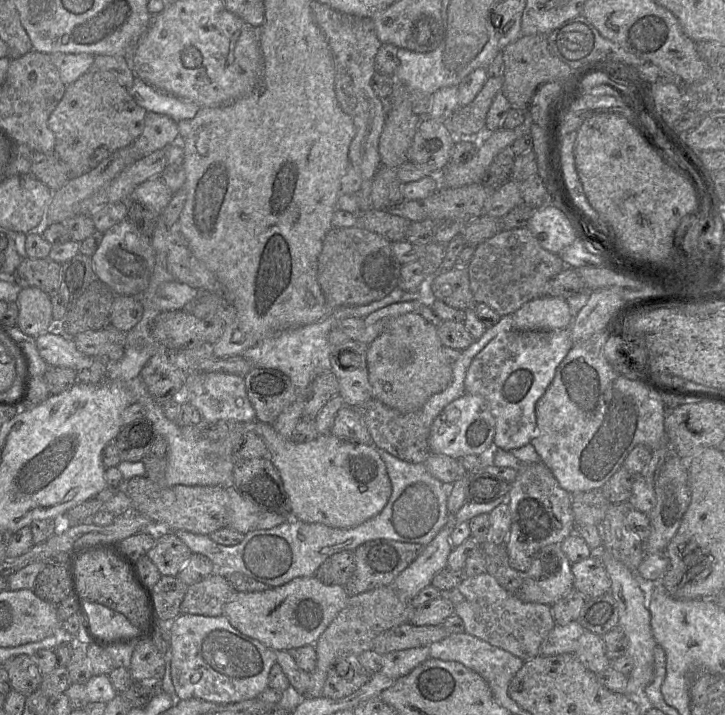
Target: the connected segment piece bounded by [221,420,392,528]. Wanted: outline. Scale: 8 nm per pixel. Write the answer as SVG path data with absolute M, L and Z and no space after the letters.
M254 420L238 424L228 436L221 439L223 454L232 455L234 445L250 431L265 442L267 457L281 476L294 519L333 528L350 528L380 513L391 496L387 469L374 445L344 442L331 433L297 443L282 437L271 424Z

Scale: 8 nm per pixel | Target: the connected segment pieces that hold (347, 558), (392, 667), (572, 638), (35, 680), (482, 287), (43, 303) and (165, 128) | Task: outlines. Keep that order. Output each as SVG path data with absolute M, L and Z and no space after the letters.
M342 551L327 558L317 569L314 577L326 585L345 586L354 569L354 551Z
M429 646L390 652L383 655L382 674L397 680L430 658Z
M578 621L566 625L556 624L543 640L540 655L575 654L579 638L585 629Z
M18 655L3 664L12 690L28 696L40 688L43 680L34 656Z
M528 227L501 230L475 247L467 266L475 303L484 303L500 316L513 314L523 304L543 296L547 282L565 264L558 254L545 250Z
M37 287L18 288L18 328L26 335L37 338L56 327L50 295Z
M146 112L142 134L131 145L136 149L136 160L152 152L165 149L179 139L179 127L171 117L155 112Z

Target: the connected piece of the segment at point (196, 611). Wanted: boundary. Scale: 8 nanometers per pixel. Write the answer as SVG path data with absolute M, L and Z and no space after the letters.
M220 572L189 585L180 605L183 614L220 616L225 604L237 593Z

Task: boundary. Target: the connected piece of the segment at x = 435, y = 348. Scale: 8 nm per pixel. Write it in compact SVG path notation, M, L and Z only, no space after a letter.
M417 312L390 318L382 333L368 345L367 349L368 381L372 387L372 398L402 413L420 410L432 395L446 389L452 381L452 365L445 362L442 347L437 327Z

